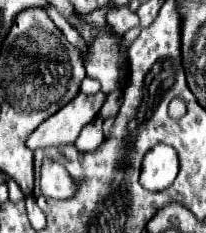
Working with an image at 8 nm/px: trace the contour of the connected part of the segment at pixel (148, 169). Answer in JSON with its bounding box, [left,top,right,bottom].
[141,145,179,191]

